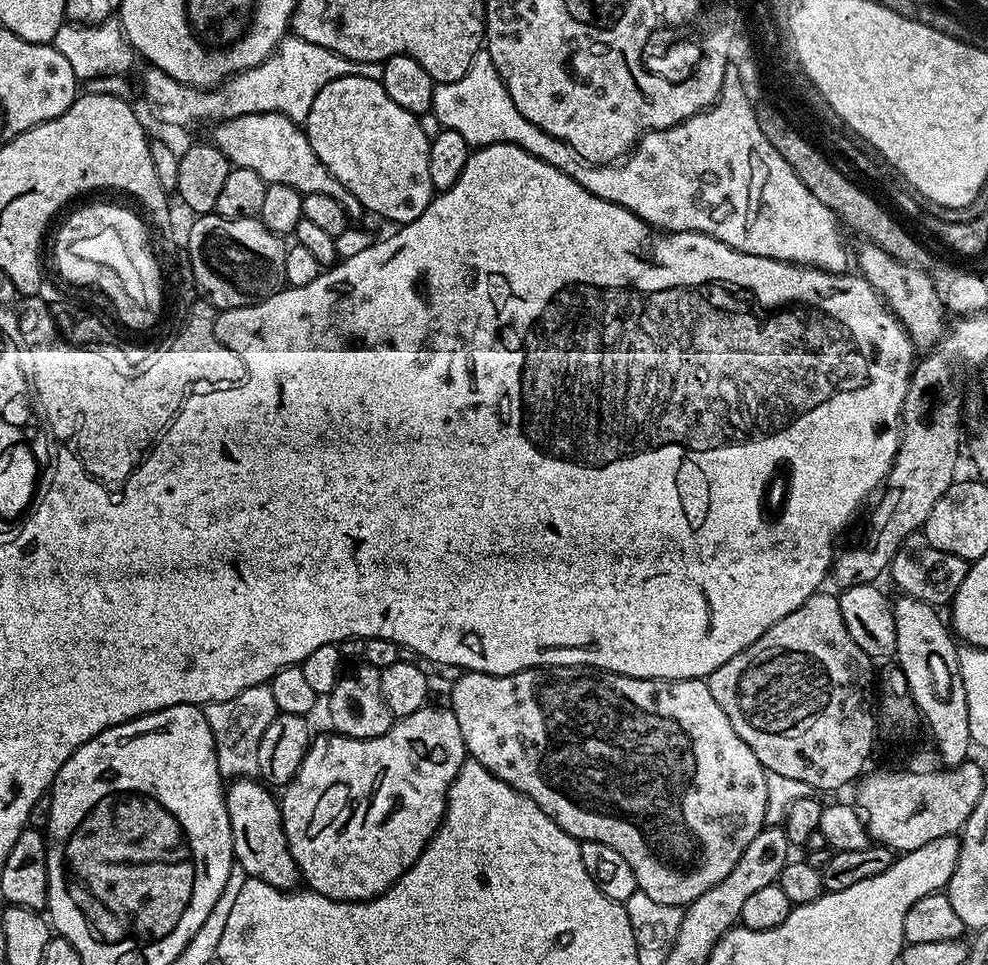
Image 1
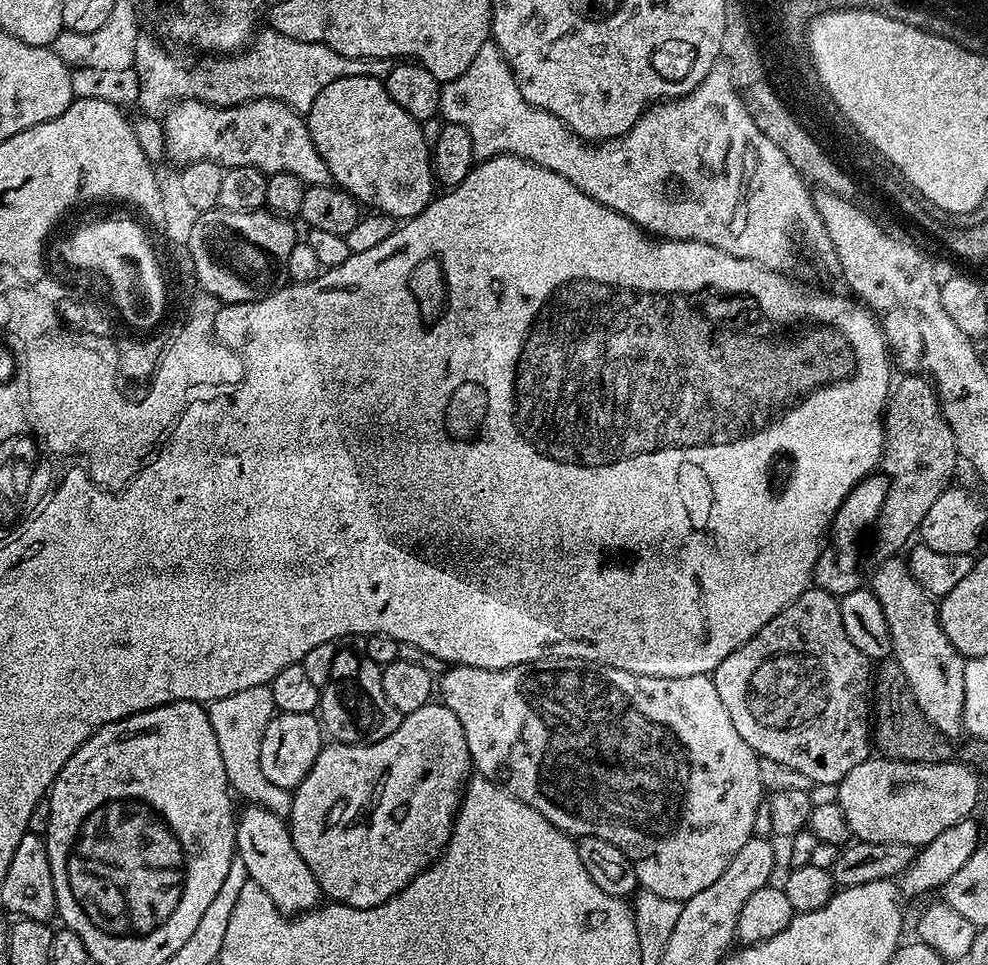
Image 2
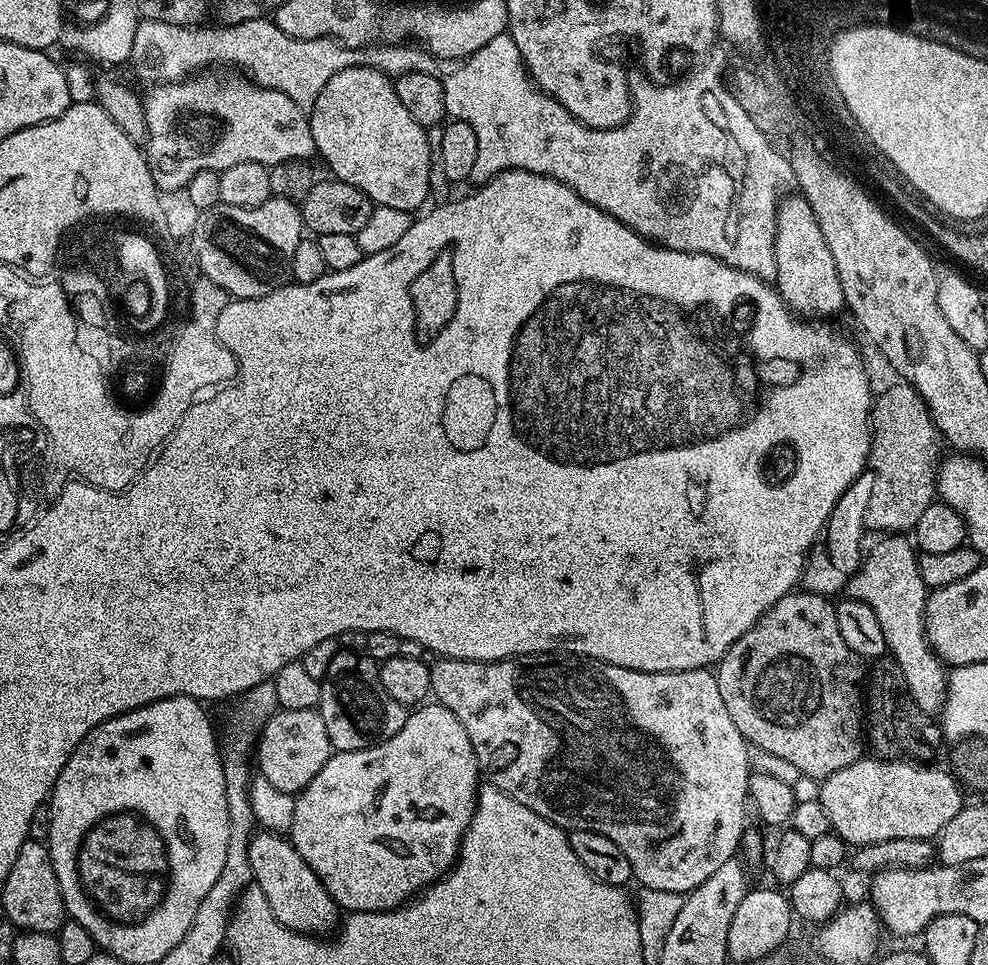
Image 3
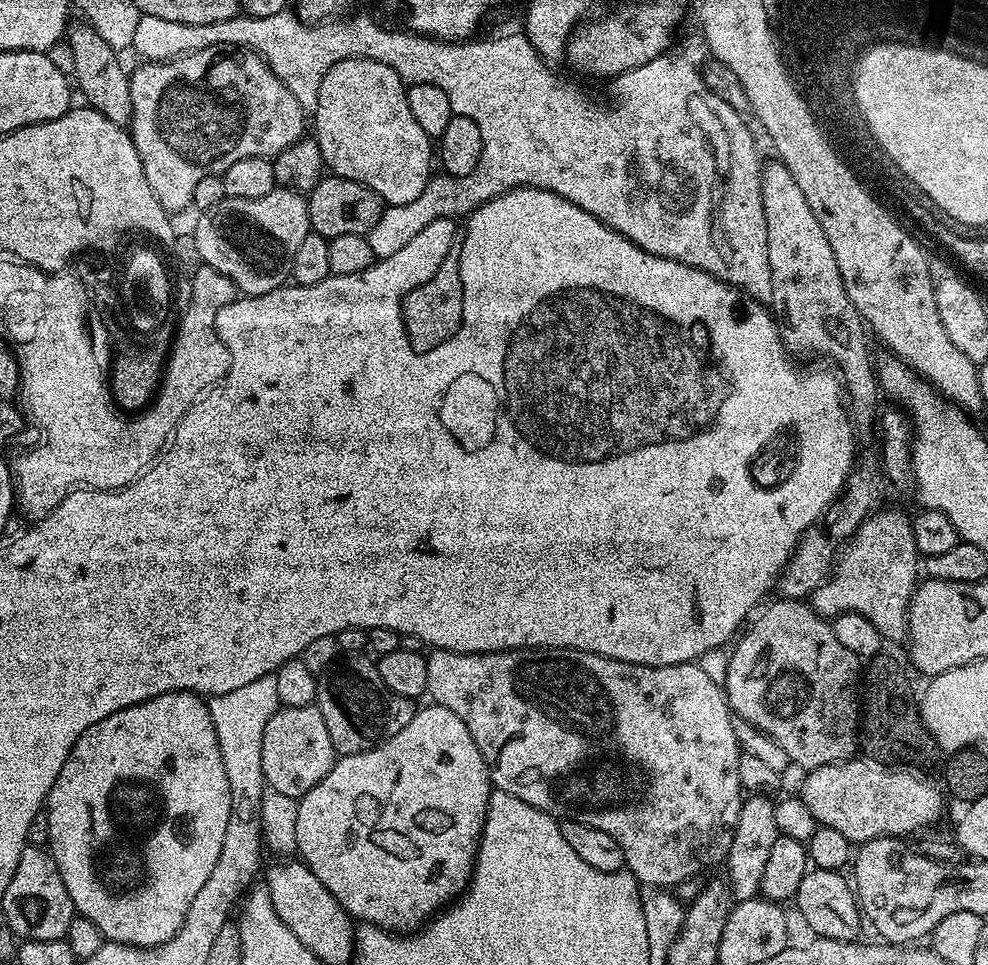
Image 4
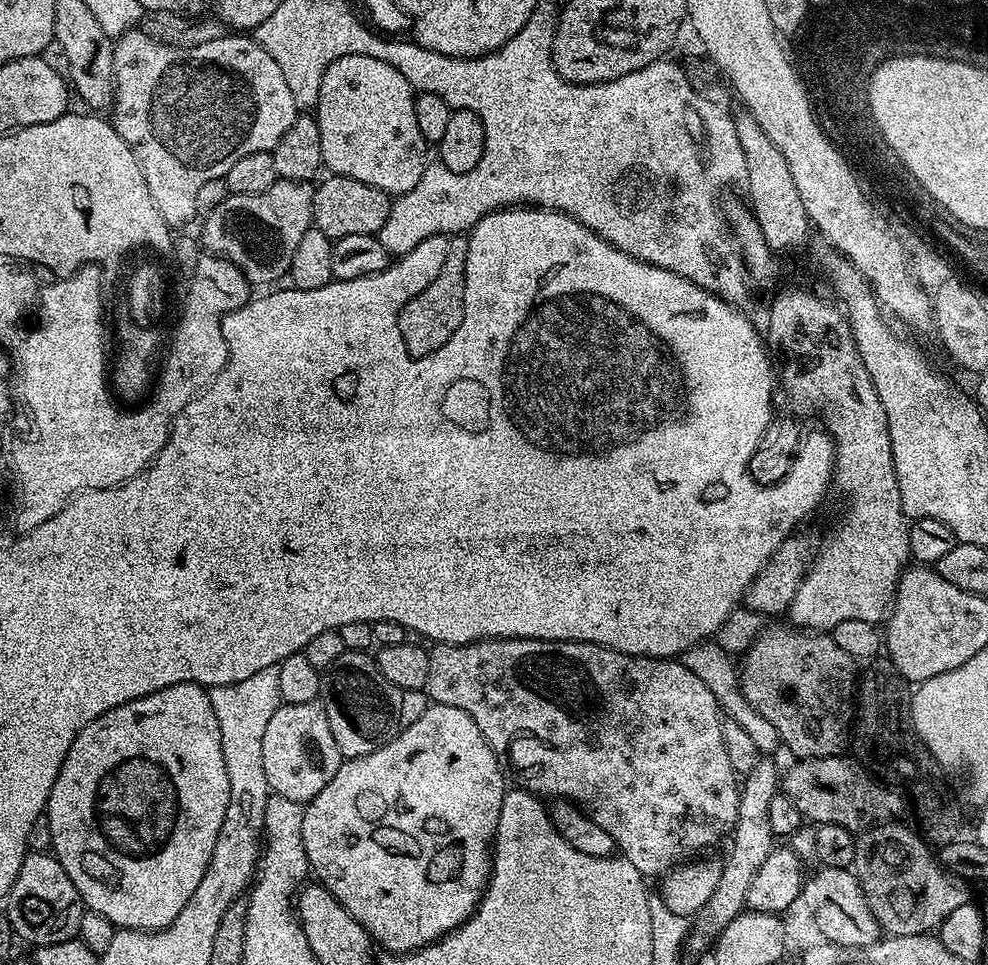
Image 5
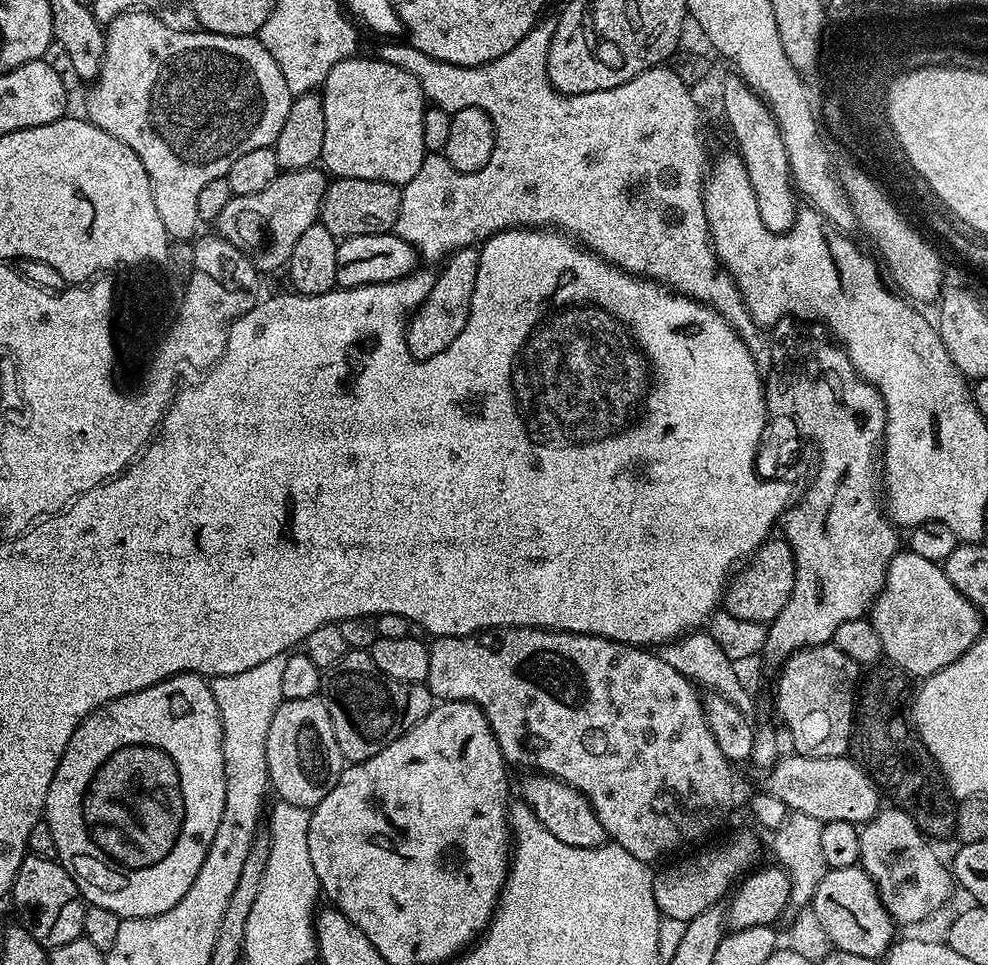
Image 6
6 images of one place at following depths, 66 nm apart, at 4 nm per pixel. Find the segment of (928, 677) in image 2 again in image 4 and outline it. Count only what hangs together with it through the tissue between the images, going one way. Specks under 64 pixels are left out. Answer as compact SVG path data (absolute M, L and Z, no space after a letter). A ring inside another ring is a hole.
M900 508L884 511L877 510L862 521L860 529L843 545L828 581L812 593L810 603L825 618L847 612L862 614L885 641L903 641L908 635L908 604L918 583L918 553L912 516Z

